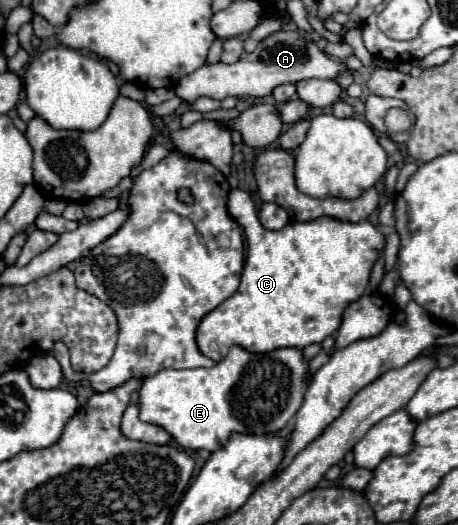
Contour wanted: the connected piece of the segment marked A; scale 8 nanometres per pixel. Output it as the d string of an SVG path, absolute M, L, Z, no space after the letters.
M287 30L287 32L275 32L263 42L257 44L253 54L241 56L233 64L223 64L215 62L209 64L205 62L201 68L197 68L193 74L187 74L179 80L175 94L183 102L195 102L199 96L211 96L217 100L223 100L227 96L253 96L253 98L263 98L273 92L275 86L287 84L287 82L301 82L307 78L319 78L319 80L335 80L343 74L347 74L349 68L345 62L329 58L323 50L319 50L313 42L303 38L299 32Z

